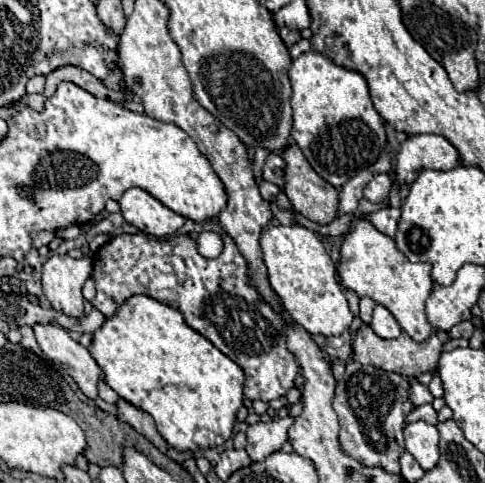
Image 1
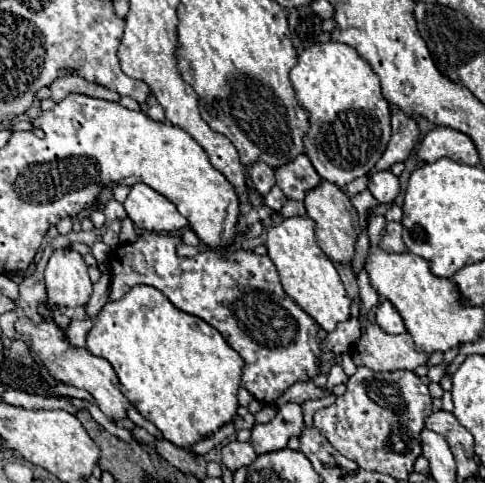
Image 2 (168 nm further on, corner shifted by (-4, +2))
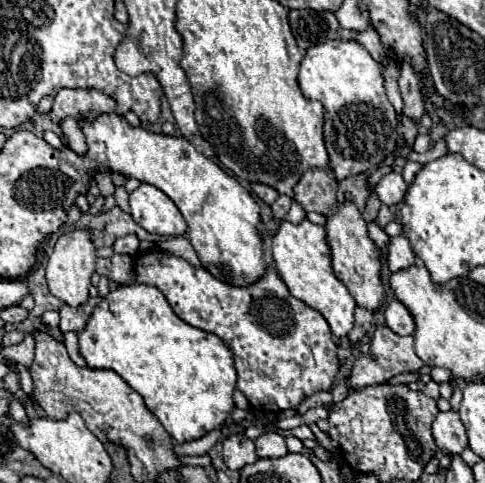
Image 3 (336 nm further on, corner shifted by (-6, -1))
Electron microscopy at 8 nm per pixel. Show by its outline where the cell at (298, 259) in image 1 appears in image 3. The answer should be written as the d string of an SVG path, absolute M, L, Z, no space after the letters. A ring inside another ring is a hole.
M283 220L273 236L273 258L275 258L275 268L281 280L287 284L289 292L301 302L305 302L309 308L321 312L327 324L331 326L335 338L347 336L353 328L355 300L349 294L347 286L333 276L329 246L325 240L325 228L309 220L303 220L299 224L291 224L289 220Z

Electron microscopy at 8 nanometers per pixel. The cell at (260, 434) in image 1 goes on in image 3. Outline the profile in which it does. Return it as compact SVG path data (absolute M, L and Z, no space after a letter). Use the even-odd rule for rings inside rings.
M267 430L265 434L261 434L255 440L255 446L257 446L257 456L259 458L281 458L289 452L287 444L285 444L285 438L281 438L275 430Z

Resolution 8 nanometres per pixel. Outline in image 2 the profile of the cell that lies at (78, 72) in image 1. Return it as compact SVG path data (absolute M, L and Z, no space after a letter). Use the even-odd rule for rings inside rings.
M65 75L59 77L57 81L51 83L51 99L53 101L61 101L65 95L69 93L81 93L87 97L95 97L95 99L107 99L107 101L119 101L119 95L111 89L105 89L97 83L89 83L79 75Z

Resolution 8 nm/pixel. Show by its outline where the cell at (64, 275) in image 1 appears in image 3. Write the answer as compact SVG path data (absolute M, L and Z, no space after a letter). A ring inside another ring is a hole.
M71 230L63 234L57 240L55 250L47 264L47 284L49 284L51 294L63 304L69 304L73 308L83 306L89 300L89 286L91 286L93 272L95 272L95 246L89 238L89 232Z

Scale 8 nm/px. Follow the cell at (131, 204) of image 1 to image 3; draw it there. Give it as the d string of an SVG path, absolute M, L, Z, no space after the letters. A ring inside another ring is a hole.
M141 184L129 194L131 216L147 232L161 236L181 236L187 232L187 222L167 194L151 184Z

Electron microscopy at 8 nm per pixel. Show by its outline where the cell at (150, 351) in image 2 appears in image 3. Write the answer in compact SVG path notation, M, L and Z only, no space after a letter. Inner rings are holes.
M125 284L113 288L93 310L85 330L79 334L79 350L89 368L115 370L135 392L139 392L145 400L145 406L179 444L197 440L199 432L211 432L213 428L219 428L235 408L233 390L237 386L237 370L231 348L219 336L183 322L155 286Z

